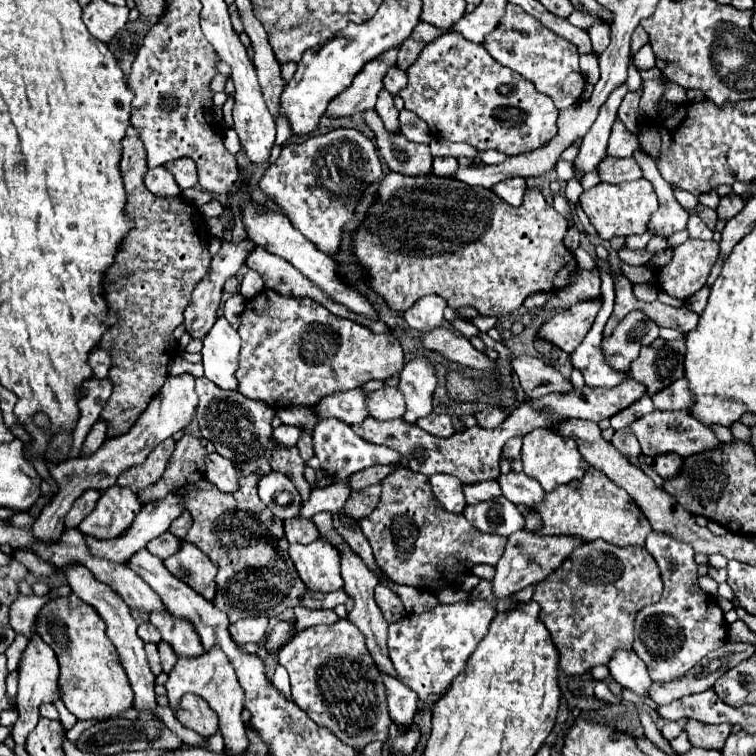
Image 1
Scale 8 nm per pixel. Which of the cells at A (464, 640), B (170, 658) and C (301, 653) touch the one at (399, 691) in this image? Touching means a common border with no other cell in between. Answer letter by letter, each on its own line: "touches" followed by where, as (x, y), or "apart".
A: touches (408, 688)
B: apart
C: touches (386, 697)

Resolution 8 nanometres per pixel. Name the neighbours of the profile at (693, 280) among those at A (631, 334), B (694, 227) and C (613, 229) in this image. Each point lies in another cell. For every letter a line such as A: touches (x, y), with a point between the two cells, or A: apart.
A: apart
B: touches (701, 239)
C: apart

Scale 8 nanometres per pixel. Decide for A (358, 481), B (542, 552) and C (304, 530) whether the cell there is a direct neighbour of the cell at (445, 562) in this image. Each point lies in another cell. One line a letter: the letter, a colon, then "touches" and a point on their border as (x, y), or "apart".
A: touches (386, 476)
B: touches (502, 553)
C: apart

